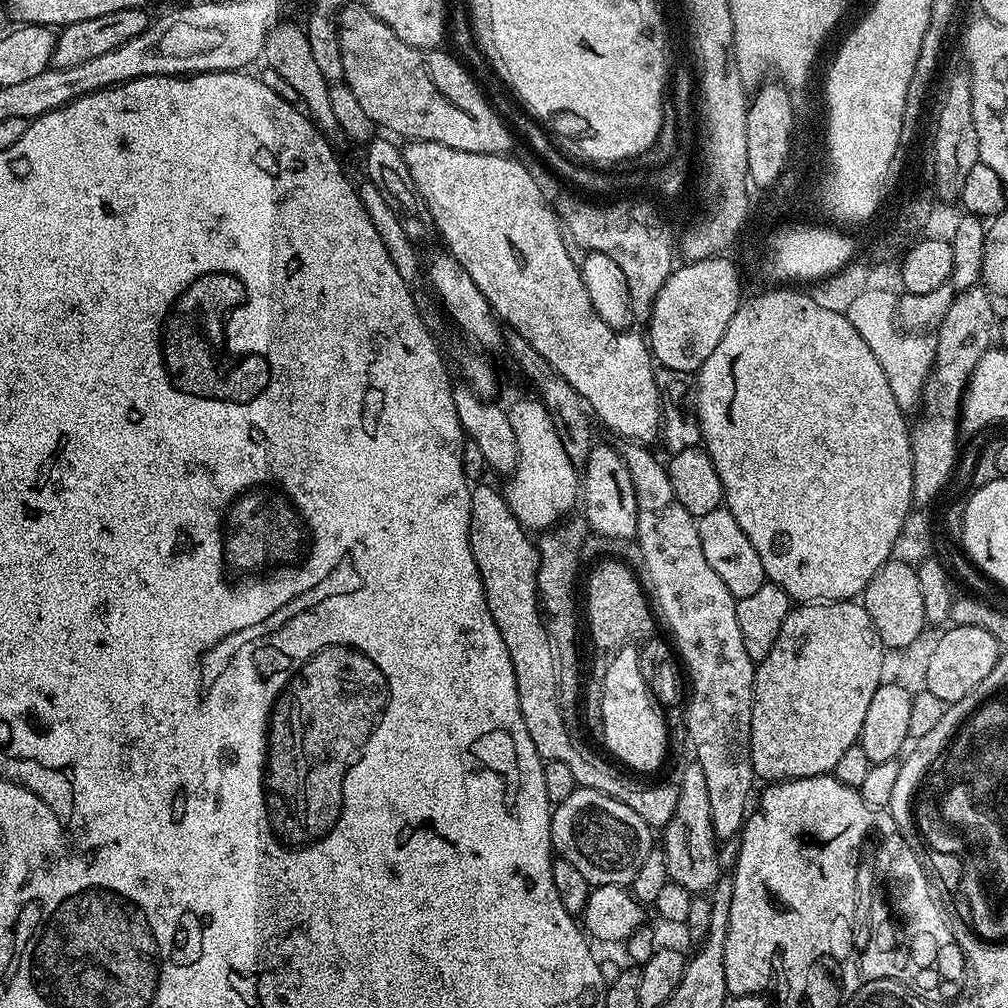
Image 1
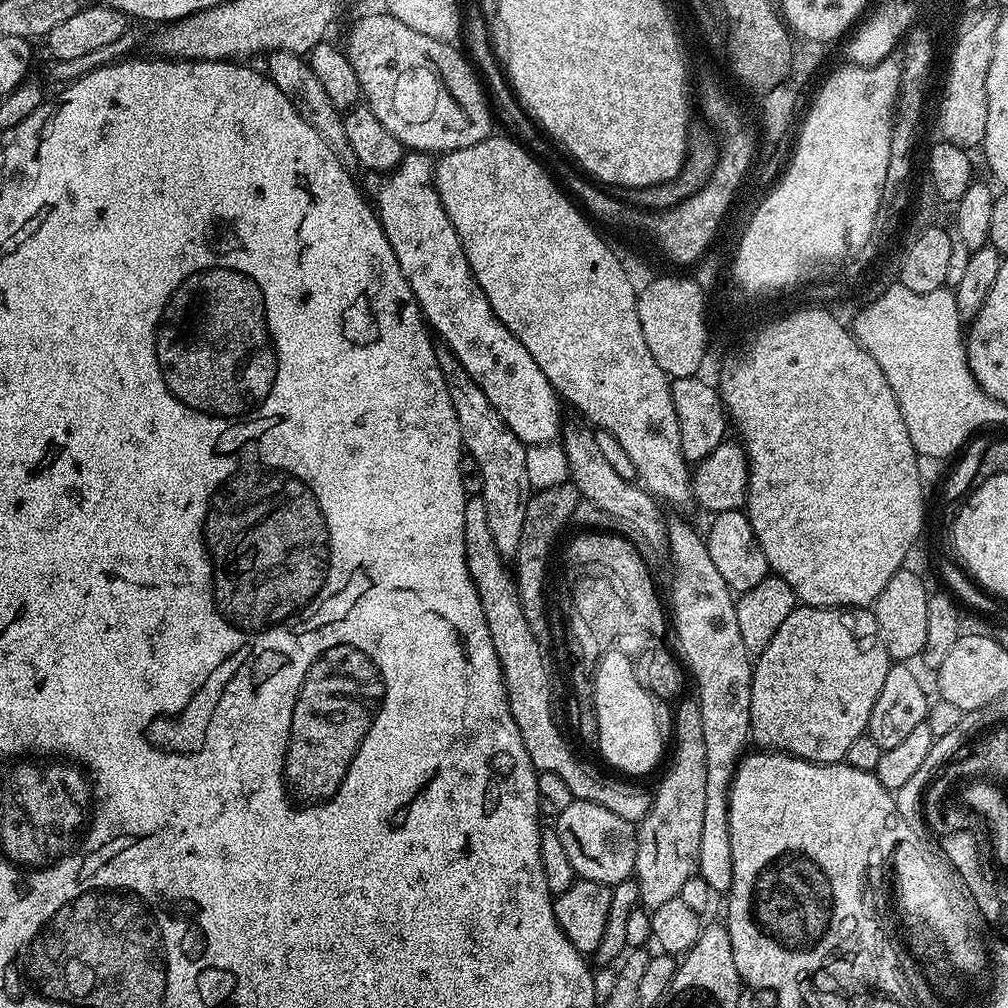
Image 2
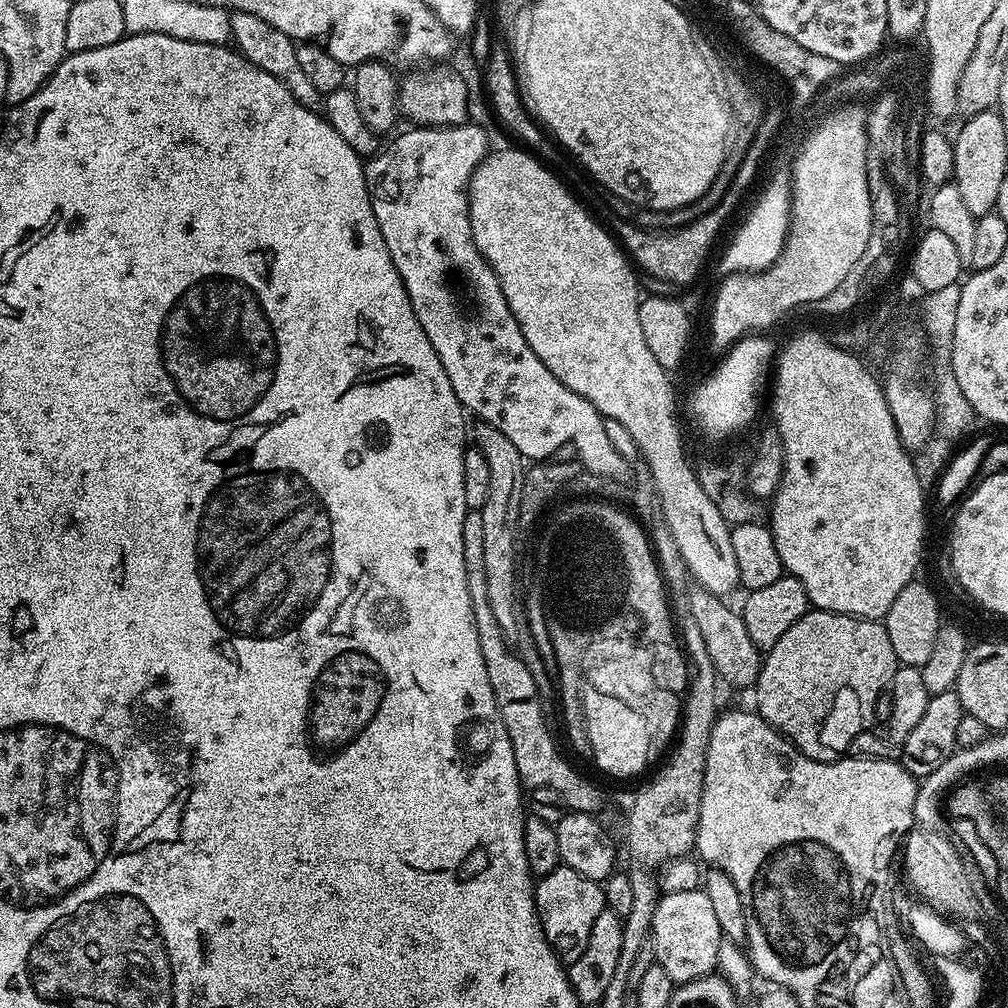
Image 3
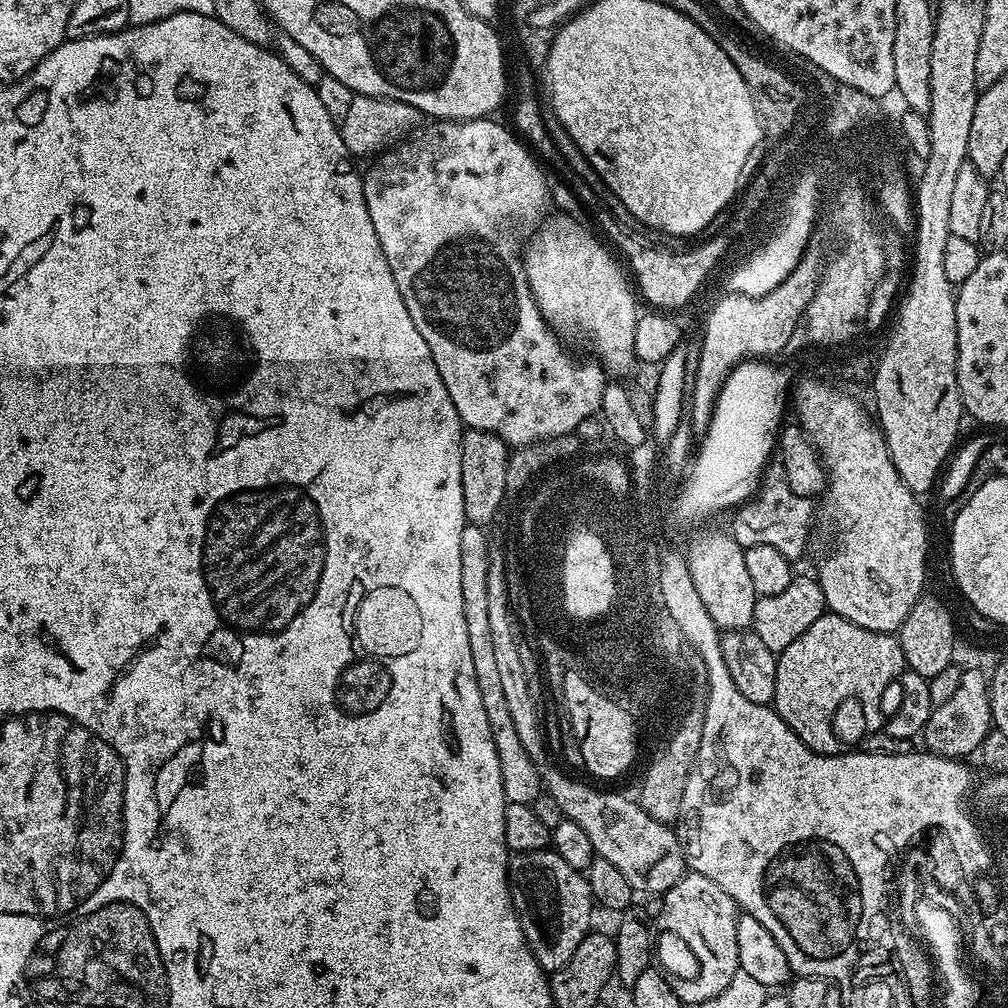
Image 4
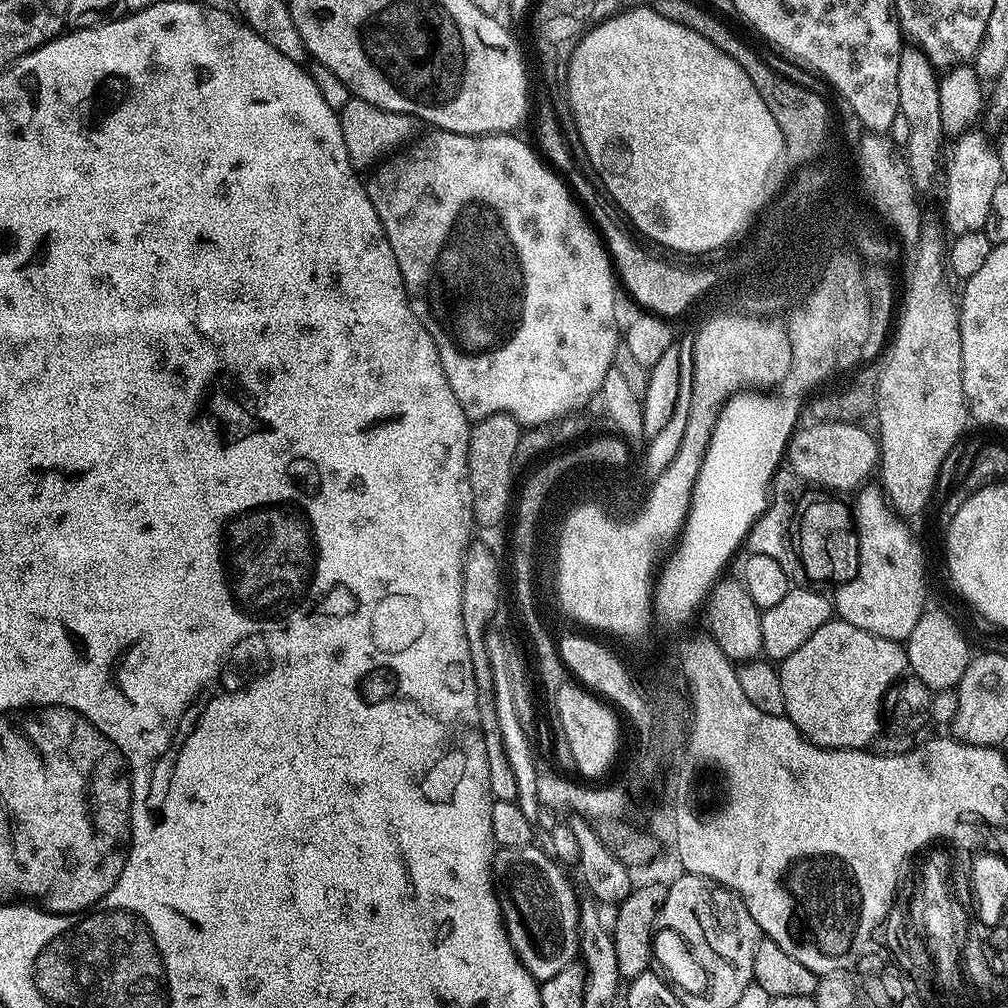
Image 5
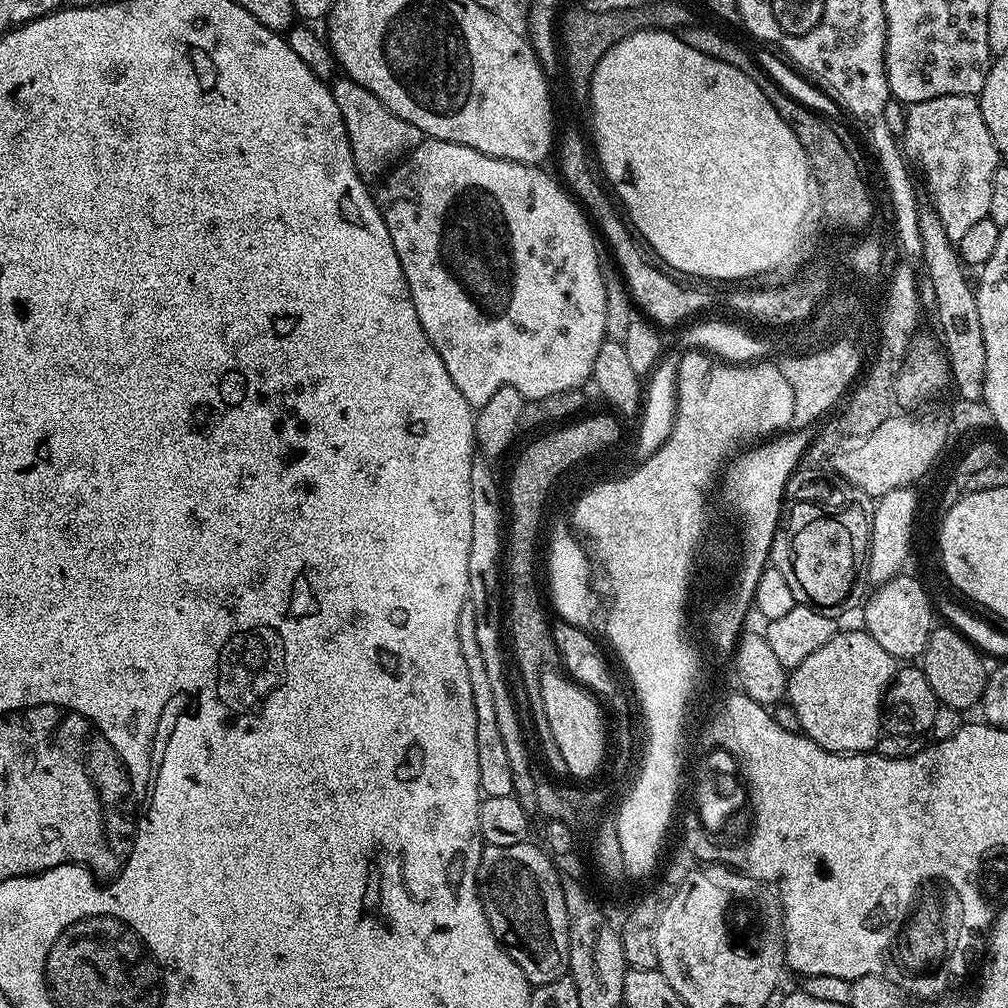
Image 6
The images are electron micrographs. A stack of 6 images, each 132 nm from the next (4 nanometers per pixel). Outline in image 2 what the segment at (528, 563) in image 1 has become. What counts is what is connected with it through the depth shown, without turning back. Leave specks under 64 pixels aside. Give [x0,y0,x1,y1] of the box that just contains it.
[464,498,653,826]

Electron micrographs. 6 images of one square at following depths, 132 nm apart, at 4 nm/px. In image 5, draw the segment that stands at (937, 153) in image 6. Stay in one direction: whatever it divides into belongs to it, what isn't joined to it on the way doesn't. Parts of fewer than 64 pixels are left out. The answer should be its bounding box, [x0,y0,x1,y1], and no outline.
[942,130,1005,237]

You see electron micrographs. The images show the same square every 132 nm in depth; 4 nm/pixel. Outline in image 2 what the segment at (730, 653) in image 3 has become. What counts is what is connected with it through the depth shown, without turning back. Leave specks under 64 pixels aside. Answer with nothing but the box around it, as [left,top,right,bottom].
[560,424,668,551]

